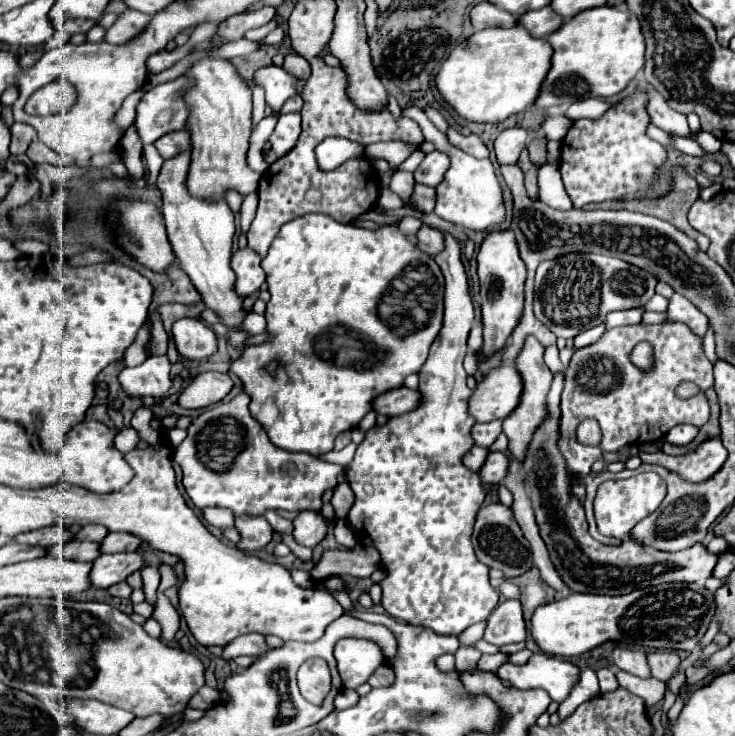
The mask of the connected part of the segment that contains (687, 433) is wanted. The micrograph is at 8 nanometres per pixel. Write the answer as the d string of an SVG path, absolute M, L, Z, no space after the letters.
M678 424L668 430L666 440L672 444L678 444L678 446L686 446L694 440L694 426L692 424Z

